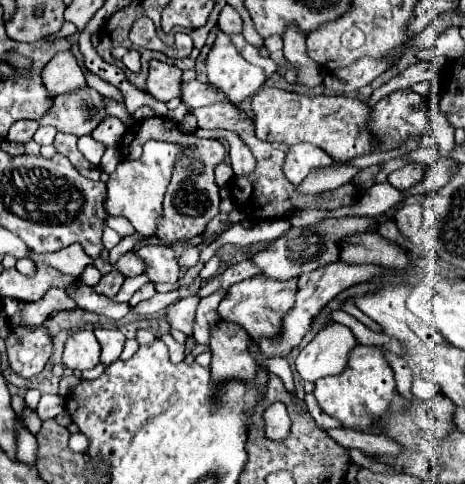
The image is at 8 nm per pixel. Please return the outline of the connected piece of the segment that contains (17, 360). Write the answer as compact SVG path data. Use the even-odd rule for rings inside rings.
M40 325L36 331L18 327L6 339L6 349L12 371L20 377L30 379L44 369L52 353L52 337L44 325Z

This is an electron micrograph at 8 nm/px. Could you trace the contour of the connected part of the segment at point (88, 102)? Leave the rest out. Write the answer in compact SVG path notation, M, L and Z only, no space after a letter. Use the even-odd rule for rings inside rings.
M92 87L68 95L56 95L52 109L40 119L40 125L52 125L62 133L88 135L106 117L102 95Z

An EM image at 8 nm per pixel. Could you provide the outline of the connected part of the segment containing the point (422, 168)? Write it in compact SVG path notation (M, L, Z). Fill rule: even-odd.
M408 163L402 169L396 169L388 175L388 183L400 191L410 189L412 185L420 183L426 177L426 165L422 163Z

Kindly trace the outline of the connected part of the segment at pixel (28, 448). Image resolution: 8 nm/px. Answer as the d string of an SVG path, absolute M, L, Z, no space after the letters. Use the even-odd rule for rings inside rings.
M18 423L18 459L22 463L28 463L30 467L36 465L36 437L20 427Z

